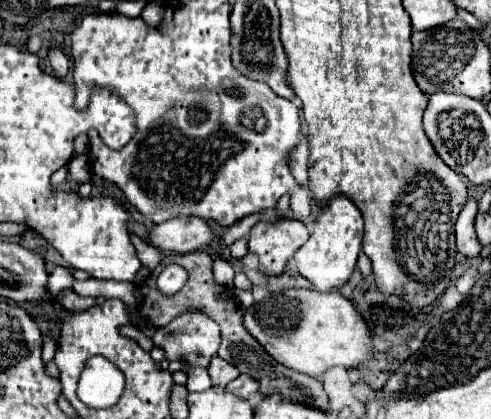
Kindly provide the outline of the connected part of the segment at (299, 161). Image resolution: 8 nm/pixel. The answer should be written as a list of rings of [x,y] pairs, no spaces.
[[[303,139],[301,145],[291,153],[291,173],[301,187],[307,185],[307,169],[309,169],[309,143],[307,139]]]

